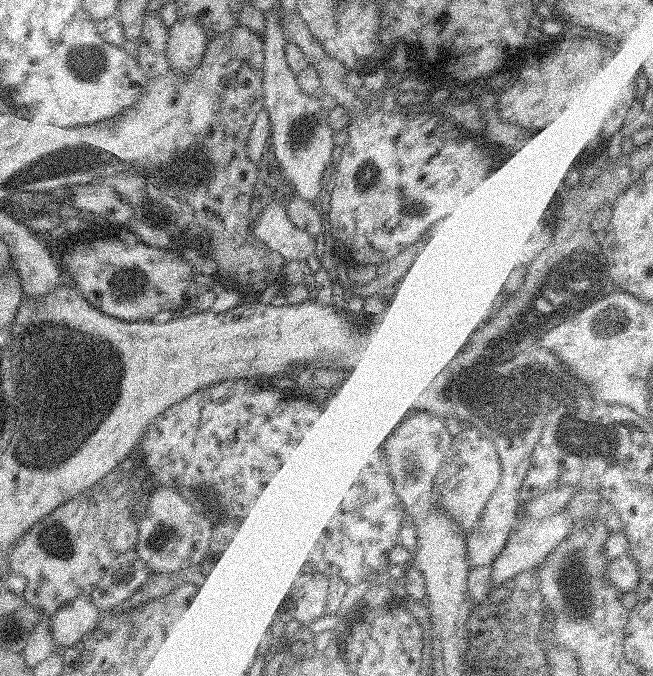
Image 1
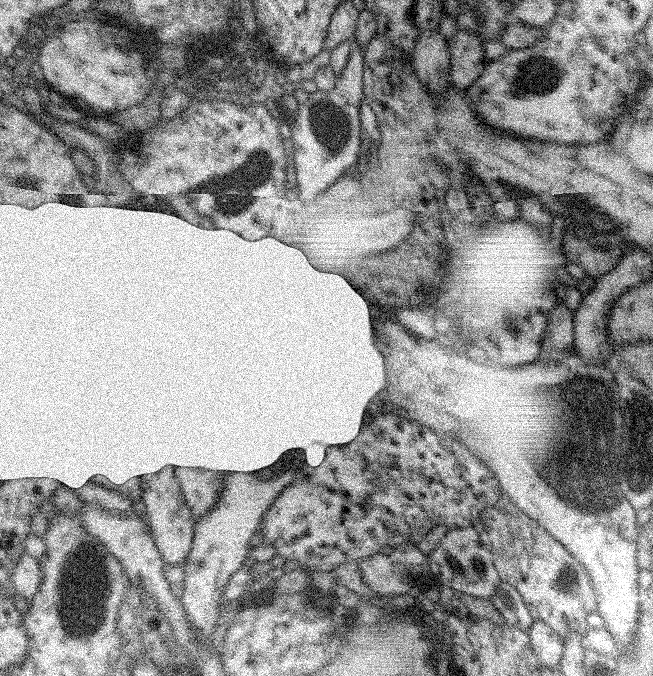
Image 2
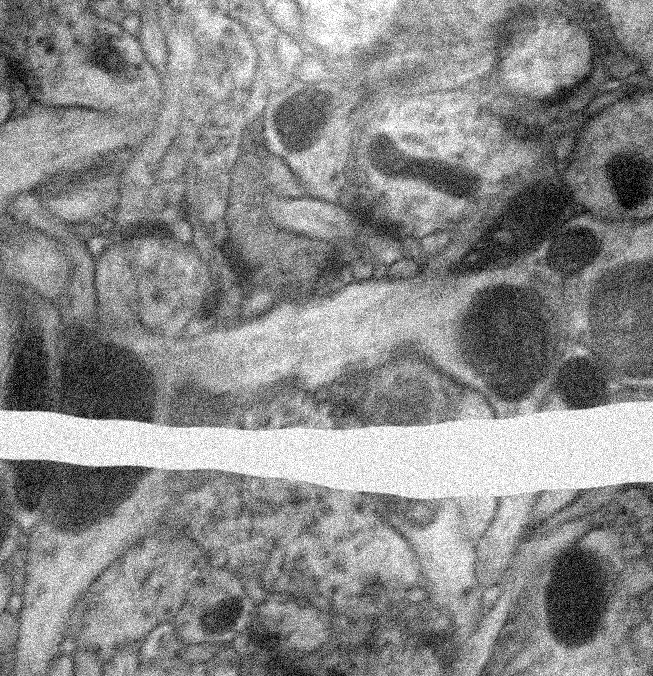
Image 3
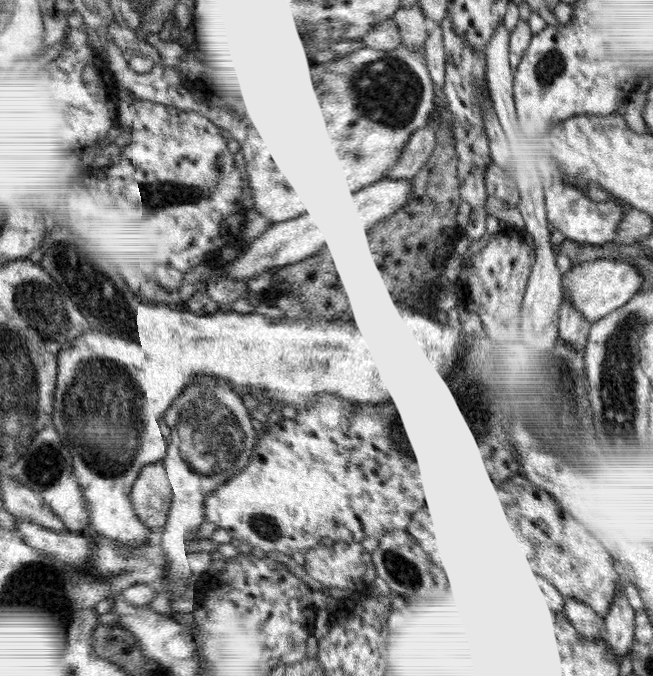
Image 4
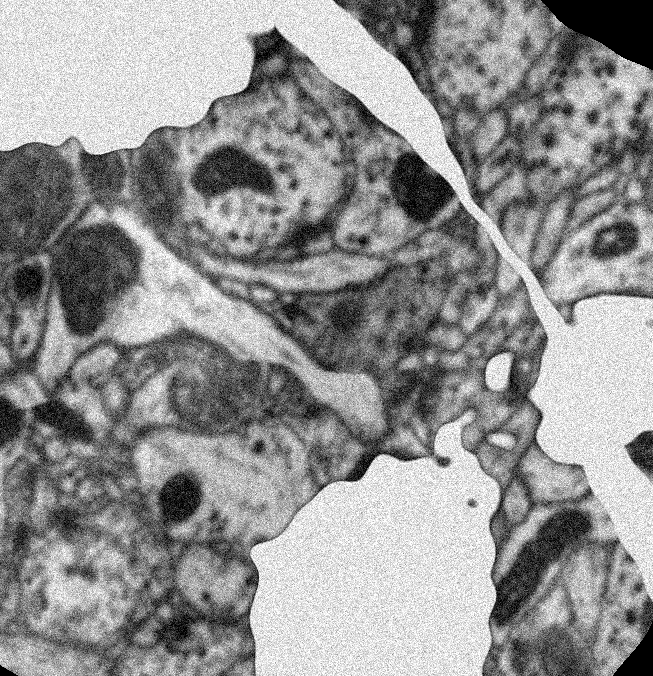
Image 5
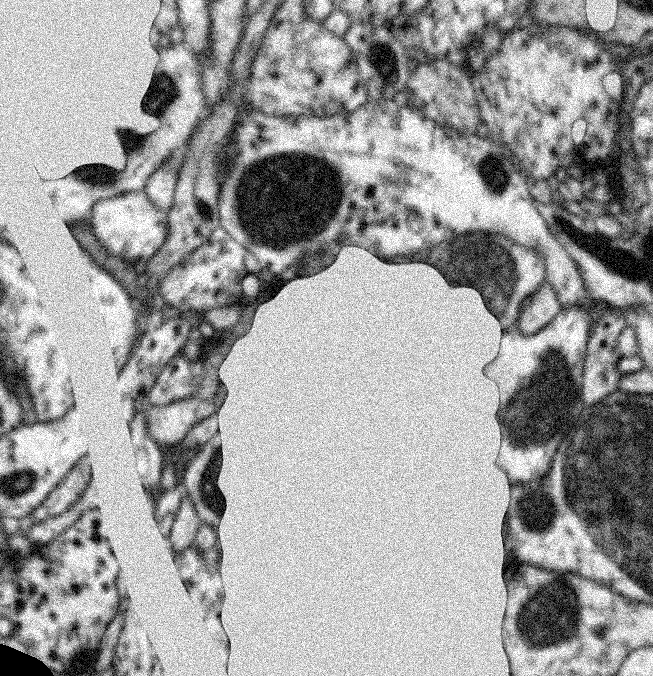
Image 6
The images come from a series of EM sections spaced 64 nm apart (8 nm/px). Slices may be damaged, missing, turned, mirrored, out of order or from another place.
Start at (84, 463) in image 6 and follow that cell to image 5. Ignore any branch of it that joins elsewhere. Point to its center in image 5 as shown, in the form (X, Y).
(592, 205)

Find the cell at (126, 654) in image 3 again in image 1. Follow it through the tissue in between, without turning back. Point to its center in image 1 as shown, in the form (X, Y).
(75, 618)

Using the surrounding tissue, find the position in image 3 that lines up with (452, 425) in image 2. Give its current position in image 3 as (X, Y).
(225, 405)

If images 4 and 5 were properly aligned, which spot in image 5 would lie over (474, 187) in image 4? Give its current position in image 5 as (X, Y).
(458, 314)

